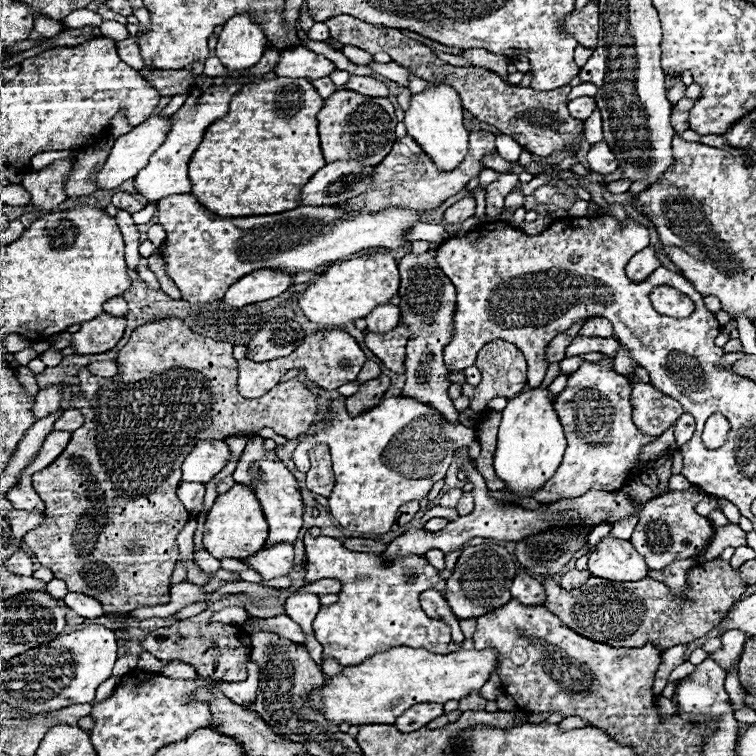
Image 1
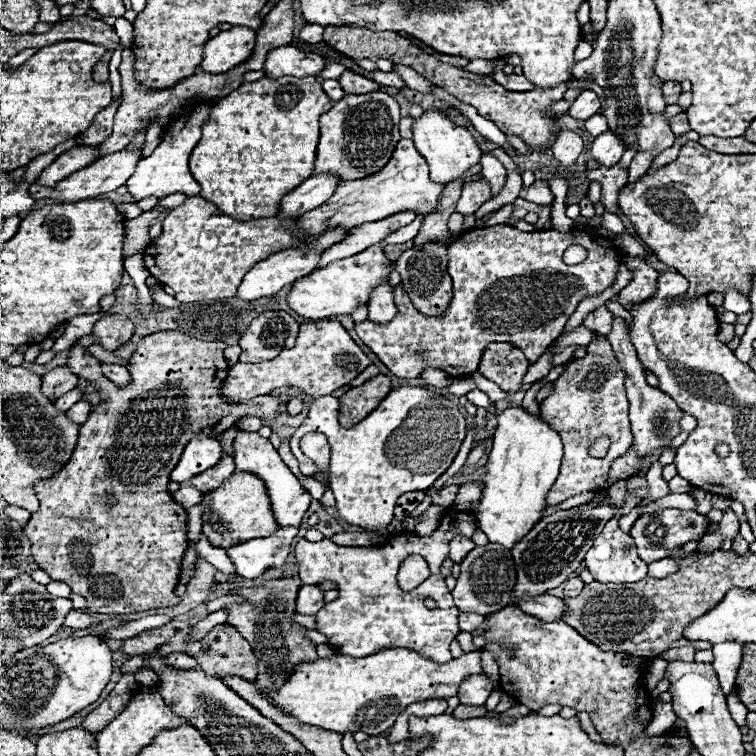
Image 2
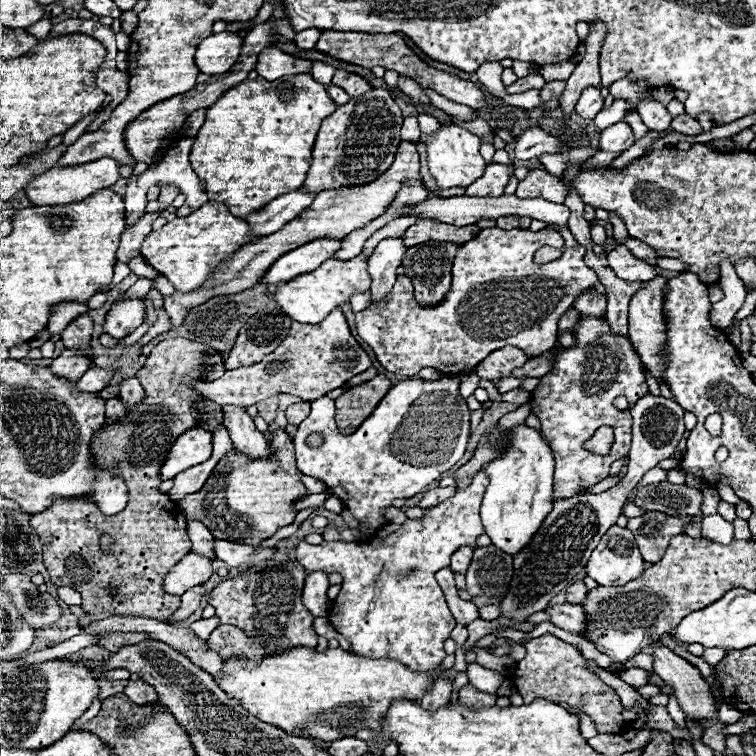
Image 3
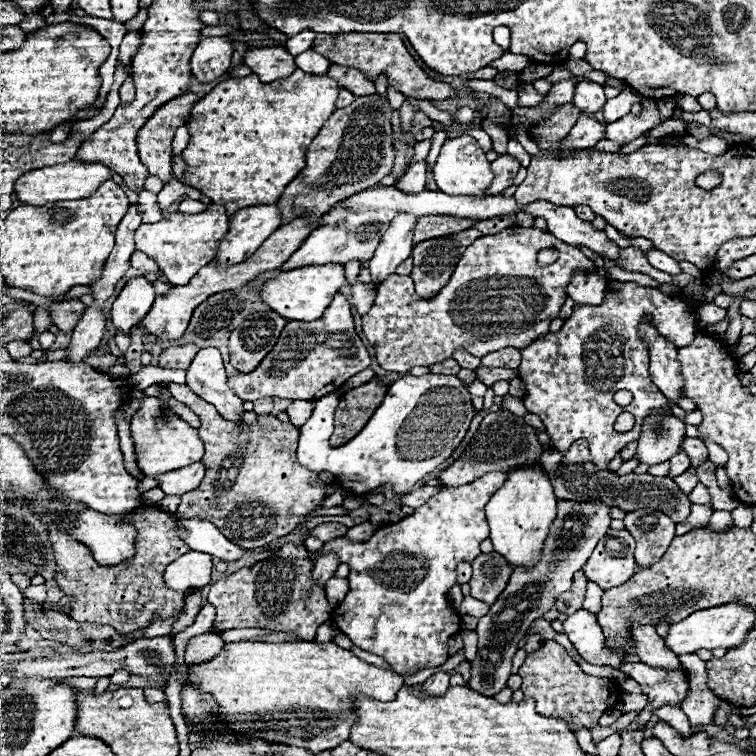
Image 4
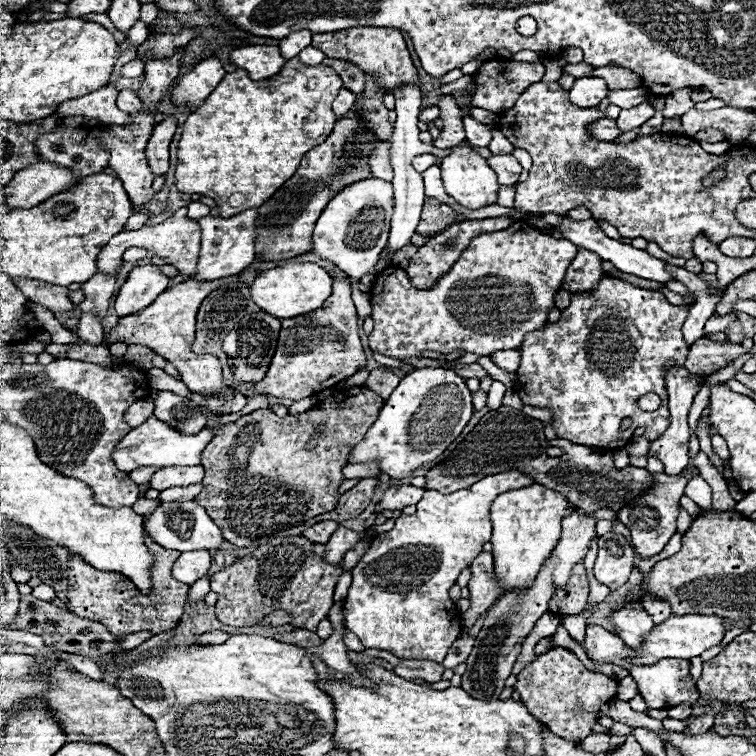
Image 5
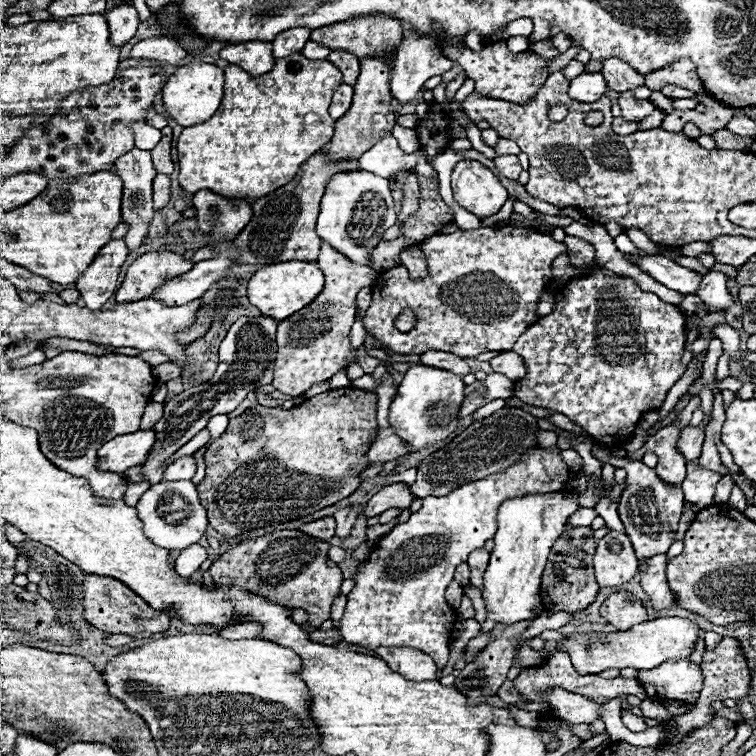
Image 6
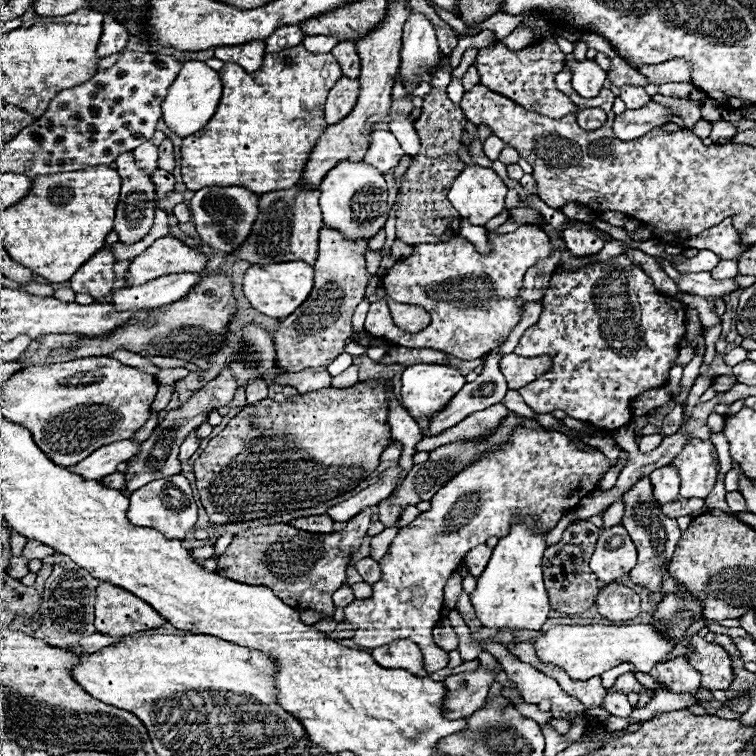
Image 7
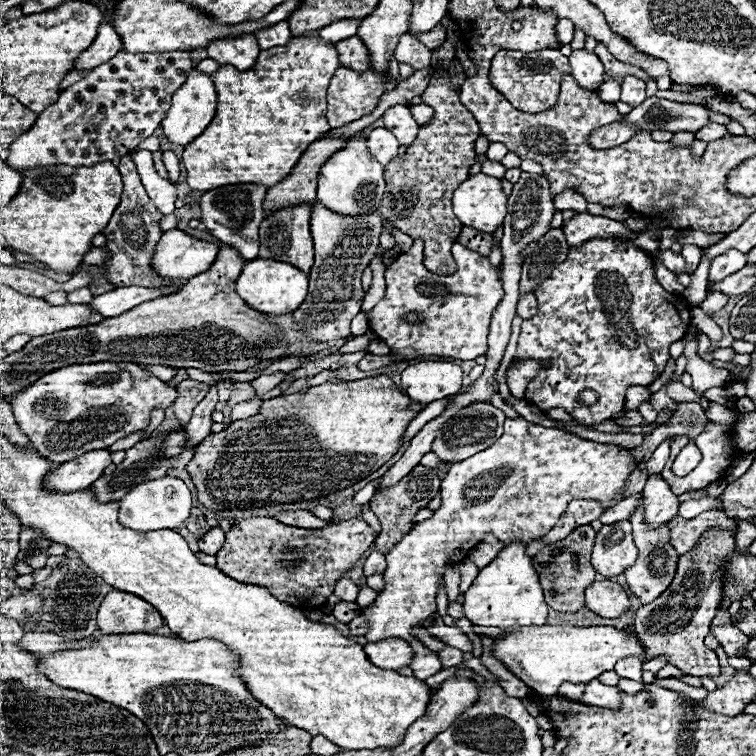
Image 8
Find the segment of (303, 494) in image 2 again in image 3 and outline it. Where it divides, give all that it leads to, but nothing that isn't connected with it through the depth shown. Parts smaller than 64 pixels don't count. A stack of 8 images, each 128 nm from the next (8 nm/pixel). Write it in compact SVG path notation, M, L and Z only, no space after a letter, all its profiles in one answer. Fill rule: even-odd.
M222 406L222 412L224 412L224 426L230 432L234 448L242 456L246 456L250 460L262 460L262 458L272 456L268 440L264 438L262 432L256 430L254 422L250 420L250 416L246 414L244 408L240 408L240 406ZM324 492L324 494L306 494L306 496L302 496L300 500L294 502L294 508L296 508L296 512L300 512L300 510L304 510L304 508L322 506L328 496L330 496L330 492Z

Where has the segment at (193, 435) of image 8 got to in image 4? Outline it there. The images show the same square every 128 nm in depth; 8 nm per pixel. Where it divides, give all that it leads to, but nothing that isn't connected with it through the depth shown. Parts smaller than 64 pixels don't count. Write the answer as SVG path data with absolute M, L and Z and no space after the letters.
M194 462L186 468L178 468L172 472L166 472L162 476L158 476L158 484L160 488L166 492L166 496L182 496L190 490L194 490L202 478L206 474L206 468L202 462Z

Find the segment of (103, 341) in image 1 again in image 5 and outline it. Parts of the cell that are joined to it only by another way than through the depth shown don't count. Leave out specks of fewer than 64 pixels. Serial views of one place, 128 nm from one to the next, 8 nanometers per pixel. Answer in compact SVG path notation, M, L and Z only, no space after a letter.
M154 264L134 268L130 272L128 280L124 282L124 286L120 288L116 302L114 302L114 310L116 310L118 318L136 314L136 312L144 310L146 306L150 306L154 302L154 298L168 288L168 282L170 282L170 278L160 274L158 266L154 266Z

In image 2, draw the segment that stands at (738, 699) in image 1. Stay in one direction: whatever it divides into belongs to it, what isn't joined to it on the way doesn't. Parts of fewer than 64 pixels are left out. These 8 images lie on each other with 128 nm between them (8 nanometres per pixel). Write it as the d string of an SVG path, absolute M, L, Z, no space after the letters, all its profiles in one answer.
M736 688L728 694L728 710L730 710L730 714L732 714L732 718L736 720L738 726L744 726L744 724L746 724L746 714L748 714L748 710L746 710L746 706L738 700Z

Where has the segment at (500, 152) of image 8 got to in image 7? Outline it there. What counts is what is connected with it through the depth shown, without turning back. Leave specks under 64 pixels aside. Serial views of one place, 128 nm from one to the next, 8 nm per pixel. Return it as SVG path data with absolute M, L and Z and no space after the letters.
M492 134L492 136L488 136L488 138L482 142L482 146L484 146L484 154L486 154L490 160L498 160L504 142L502 142L498 136Z

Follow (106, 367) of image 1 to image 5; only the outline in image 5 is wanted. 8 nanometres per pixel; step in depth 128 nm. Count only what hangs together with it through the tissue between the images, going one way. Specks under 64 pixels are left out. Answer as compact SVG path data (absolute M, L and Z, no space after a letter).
M150 416L144 424L138 428L132 428L116 446L112 460L122 472L132 472L138 466L152 466L152 468L168 468L168 466L198 466L200 454L210 442L212 432L202 430L198 434L184 434L176 428L172 428L168 422L158 420L156 416Z

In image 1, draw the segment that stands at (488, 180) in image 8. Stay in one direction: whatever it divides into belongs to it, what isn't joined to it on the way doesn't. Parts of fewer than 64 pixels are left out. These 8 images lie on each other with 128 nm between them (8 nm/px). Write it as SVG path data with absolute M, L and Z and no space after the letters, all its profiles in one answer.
M432 84L424 92L412 94L410 106L404 114L406 132L430 154L440 170L452 170L462 162L468 150L468 130L464 128L464 114L462 114L462 100L452 86L446 84Z

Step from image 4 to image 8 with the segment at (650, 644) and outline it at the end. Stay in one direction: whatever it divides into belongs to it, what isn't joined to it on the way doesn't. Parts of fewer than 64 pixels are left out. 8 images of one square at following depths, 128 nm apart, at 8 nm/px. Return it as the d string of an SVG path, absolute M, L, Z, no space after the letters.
M612 580L594 582L586 588L586 608L602 618L620 618L630 608L630 596Z

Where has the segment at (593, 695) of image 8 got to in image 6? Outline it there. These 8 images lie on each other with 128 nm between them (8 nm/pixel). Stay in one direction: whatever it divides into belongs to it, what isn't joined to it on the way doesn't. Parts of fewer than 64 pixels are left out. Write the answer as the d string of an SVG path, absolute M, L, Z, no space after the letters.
M624 708L624 710L622 710L622 720L624 720L624 724L626 724L632 732L644 732L644 730L650 728L650 726L640 718L640 716L632 714L630 708Z

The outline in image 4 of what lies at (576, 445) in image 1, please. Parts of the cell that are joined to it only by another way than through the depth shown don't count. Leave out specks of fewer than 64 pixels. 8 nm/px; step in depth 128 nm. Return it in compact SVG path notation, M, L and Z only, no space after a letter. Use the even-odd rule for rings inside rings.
M624 282L616 286L616 292L606 290L600 306L576 304L560 332L538 338L538 342L522 350L520 378L526 382L526 396L522 400L528 412L540 416L546 434L552 438L552 448L562 456L570 450L572 442L586 438L592 464L596 464L598 470L610 470L610 460L638 438L642 418L646 418L650 410L664 414L670 410L666 396L648 376L646 346L642 346L636 332L642 316L648 316L658 332L676 346L688 346L694 340L694 316L678 298L666 296L658 288ZM618 390L630 390L634 400L628 406L614 404L612 396ZM622 412L630 412L636 418L634 428L628 432L614 430L614 422Z

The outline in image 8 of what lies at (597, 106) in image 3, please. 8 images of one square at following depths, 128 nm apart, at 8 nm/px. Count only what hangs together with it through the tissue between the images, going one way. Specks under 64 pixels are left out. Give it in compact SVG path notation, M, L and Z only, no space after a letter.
M578 50L570 54L570 74L584 90L598 90L598 86L604 82L604 68L602 62L594 52Z

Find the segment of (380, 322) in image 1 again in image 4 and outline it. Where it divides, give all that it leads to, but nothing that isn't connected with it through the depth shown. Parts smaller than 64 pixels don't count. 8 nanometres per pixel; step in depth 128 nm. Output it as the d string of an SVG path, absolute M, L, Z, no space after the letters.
M398 214L390 228L384 232L372 260L370 260L370 274L372 282L380 284L388 276L396 274L396 268L410 256L412 252L412 230L416 226L414 216Z

